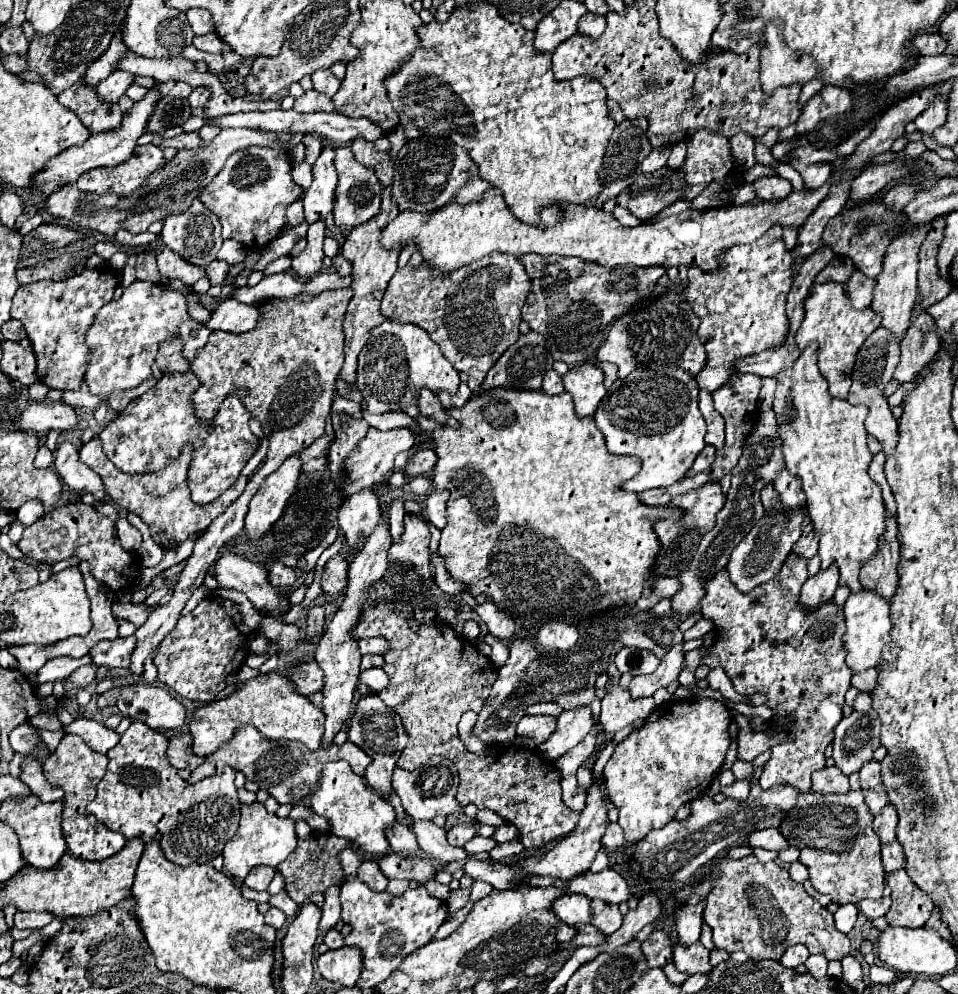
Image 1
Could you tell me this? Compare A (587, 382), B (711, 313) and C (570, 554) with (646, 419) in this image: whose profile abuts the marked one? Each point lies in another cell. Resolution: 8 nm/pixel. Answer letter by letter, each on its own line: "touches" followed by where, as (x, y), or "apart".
A: touches (599, 402)
B: touches (696, 383)
C: touches (619, 454)

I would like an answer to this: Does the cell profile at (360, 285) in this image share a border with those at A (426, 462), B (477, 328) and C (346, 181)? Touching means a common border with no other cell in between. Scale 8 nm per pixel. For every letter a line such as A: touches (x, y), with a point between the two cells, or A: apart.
A: apart
B: touches (384, 293)
C: touches (374, 215)

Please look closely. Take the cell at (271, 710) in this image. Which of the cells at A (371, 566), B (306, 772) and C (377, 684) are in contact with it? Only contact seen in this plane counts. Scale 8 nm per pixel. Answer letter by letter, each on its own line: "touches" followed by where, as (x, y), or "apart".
A: touches (323, 727)
B: touches (264, 736)
C: apart

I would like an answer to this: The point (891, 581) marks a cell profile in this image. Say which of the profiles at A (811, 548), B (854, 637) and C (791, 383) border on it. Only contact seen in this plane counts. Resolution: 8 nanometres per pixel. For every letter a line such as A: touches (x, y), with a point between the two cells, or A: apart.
A: apart
B: touches (876, 594)
C: touches (875, 552)

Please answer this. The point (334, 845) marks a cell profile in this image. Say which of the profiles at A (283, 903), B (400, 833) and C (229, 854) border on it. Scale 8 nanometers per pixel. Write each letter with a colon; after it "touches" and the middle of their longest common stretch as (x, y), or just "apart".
A: touches (291, 898)
B: apart
C: touches (289, 854)

